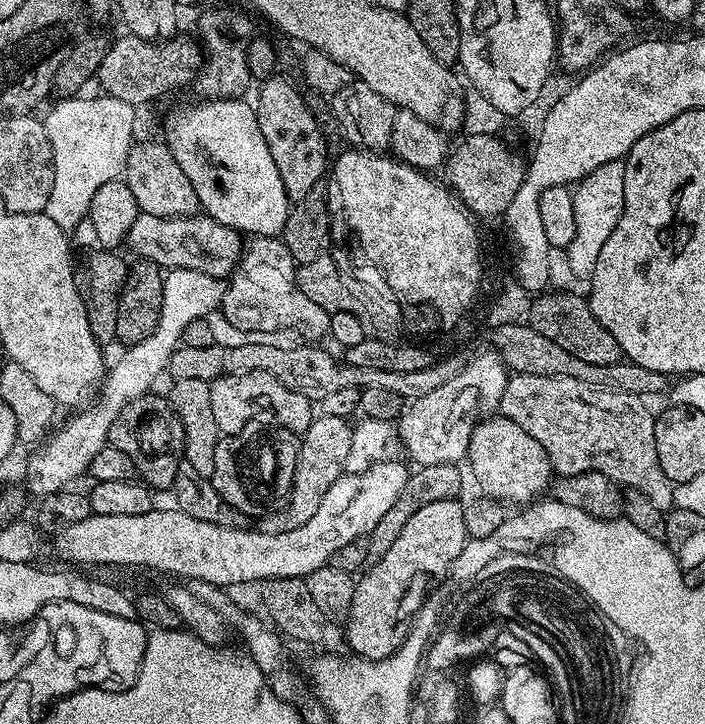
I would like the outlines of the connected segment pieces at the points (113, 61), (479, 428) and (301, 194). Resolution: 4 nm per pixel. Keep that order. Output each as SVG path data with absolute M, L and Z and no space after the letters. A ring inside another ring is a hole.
M123 34L109 43L106 54L94 77L100 83L99 91L133 106L148 104L171 88L191 85L195 81L206 59L201 45L195 39L187 40L183 34L163 42L143 40L131 34Z
M499 414L492 415L489 420L481 419L475 425L469 440L466 464L472 467L472 476L480 483L479 491L483 495L509 505L531 505L549 491L554 476L546 450L542 450L542 446L538 446L538 442L534 442L522 426L518 426L518 422Z
M280 76L261 86L260 93L254 99L254 107L258 130L262 130L266 146L270 146L270 158L274 158L278 174L282 174L282 186L286 186L289 201L306 198L306 194L310 194L310 190L314 190L325 179L330 164L328 148L324 145L324 136L320 133L320 124L315 114L308 109L303 94Z

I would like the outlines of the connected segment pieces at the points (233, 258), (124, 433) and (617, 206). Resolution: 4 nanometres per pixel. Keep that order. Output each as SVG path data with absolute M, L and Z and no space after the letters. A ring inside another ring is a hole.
M141 212L134 218L134 226L130 226L127 247L136 251L137 257L153 260L161 269L185 268L201 271L205 267L204 259L208 259L207 267L231 269L237 263L242 252L241 233L233 228L222 226L217 220L212 220L207 214L195 216L175 216L167 220L154 214Z
M155 394L134 398L113 420L107 443L123 450L134 462L137 477L149 488L171 489L184 454L184 431L171 403Z
M611 160L606 166L598 166L589 176L575 185L572 193L574 202L574 238L566 249L568 268L576 276L591 277L594 266L598 266L598 254L606 246L606 238L614 234L618 218L624 205L624 160Z

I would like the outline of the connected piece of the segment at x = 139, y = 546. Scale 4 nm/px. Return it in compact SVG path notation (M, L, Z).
M385 458L379 460L374 466L370 466L370 470L362 470L361 472L350 472L339 476L336 481L330 486L330 490L326 490L326 498L322 498L322 503L319 504L317 512L310 517L310 522L302 522L302 526L298 526L298 530L290 530L282 534L266 534L259 530L247 532L244 526L227 528L226 526L218 526L210 522L198 522L198 518L190 518L190 514L179 510L153 510L146 514L93 514L82 518L82 522L74 522L73 524L65 524L59 529L60 532L56 536L56 548L60 551L60 556L64 560L69 560L69 565L84 566L80 564L113 564L116 568L124 568L127 564L133 564L136 568L157 568L160 572L169 572L172 576L189 576L192 582L201 584L215 584L217 586L229 586L228 584L248 584L251 580L255 582L263 582L266 580L277 580L278 578L290 578L291 576L303 578L311 574L314 570L325 567L331 561L334 550L342 550L342 546L346 546L346 542L354 542L354 538L362 538L368 536L369 532L374 530L382 519L382 514L389 510L390 506L398 499L398 494L402 493L403 487L410 475L410 468L404 464L399 464L393 458Z

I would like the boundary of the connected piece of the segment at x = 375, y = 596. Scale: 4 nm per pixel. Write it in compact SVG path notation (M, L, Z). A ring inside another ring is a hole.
M459 499L431 502L428 506L415 511L398 538L391 543L390 550L387 550L386 554L377 559L356 580L352 605L348 611L346 623L343 625L345 626L344 636L352 647L351 651L366 660L385 660L390 654L398 651L410 634L410 628L407 628L404 623L414 619L416 611L423 606L432 580L440 580L448 571L453 571L455 562L469 539L464 521L464 504Z

